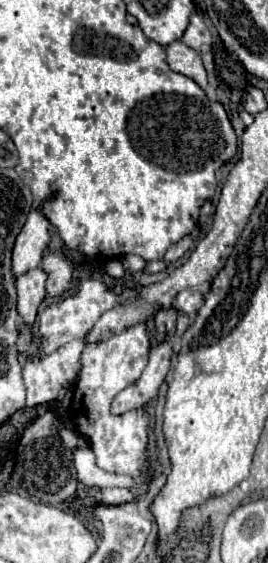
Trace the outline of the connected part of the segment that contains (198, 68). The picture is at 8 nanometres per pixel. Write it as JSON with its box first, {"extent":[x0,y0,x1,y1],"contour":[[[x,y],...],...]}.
{"extent":[166,40,206,88],"contour":[[[176,40],[172,44],[168,44],[166,48],[166,56],[168,56],[168,66],[178,72],[184,74],[188,78],[194,78],[194,82],[198,82],[198,86],[206,88],[206,70],[202,66],[202,58],[196,50],[188,48],[184,42]]]}

